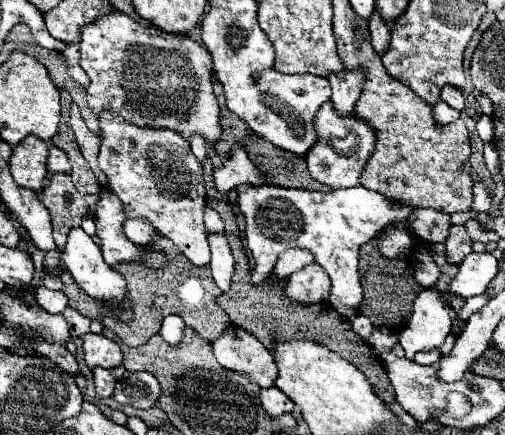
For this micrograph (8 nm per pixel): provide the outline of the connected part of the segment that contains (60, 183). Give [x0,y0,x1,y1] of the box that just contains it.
[39,173,99,251]

